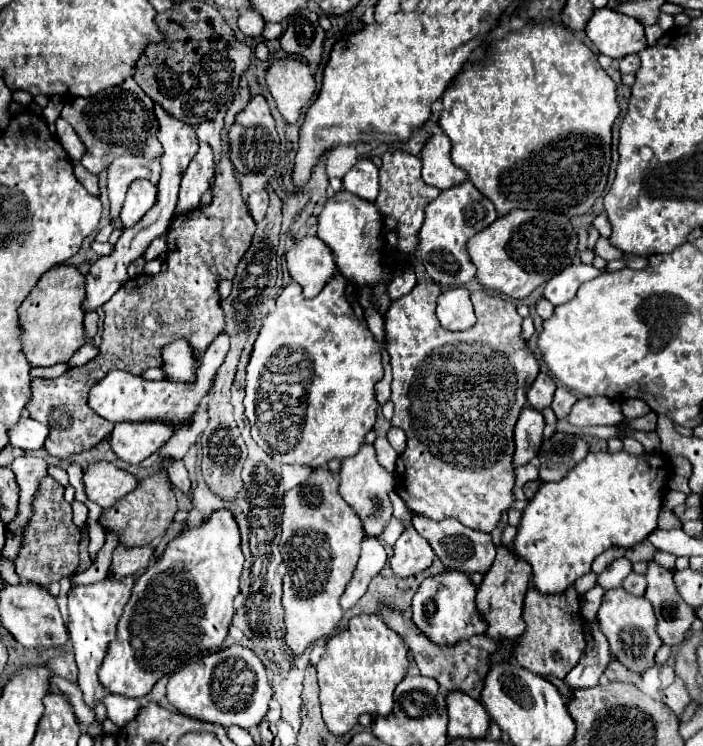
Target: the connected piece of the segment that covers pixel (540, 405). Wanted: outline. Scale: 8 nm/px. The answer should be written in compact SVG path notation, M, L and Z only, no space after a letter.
M538 374L534 384L528 390L528 402L536 410L544 410L552 404L552 396L556 392L556 382L548 374Z

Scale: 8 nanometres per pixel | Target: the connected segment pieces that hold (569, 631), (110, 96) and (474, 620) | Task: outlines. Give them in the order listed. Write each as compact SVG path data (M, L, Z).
M568 586L560 594L544 594L530 588L524 600L524 622L526 630L512 642L514 660L540 676L552 676L564 680L568 672L578 664L584 654L584 622L580 618L580 596L574 586Z
M130 78L120 86L98 92L90 98L72 98L62 108L62 118L76 130L80 140L86 144L88 154L82 158L82 166L86 166L92 174L100 174L108 170L108 164L116 160L118 154L124 152L140 152L140 156L148 156L150 160L160 160L162 150L156 140L156 112L154 102L148 100L144 90Z
M446 570L442 574L430 576L420 584L412 600L412 620L436 644L456 644L474 634L484 634L488 630L488 622L484 620L484 616L478 614L474 602L476 592L478 588L470 580L470 574Z

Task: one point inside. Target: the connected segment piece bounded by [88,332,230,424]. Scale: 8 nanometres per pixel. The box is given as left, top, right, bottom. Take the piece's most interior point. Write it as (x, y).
(119, 396)

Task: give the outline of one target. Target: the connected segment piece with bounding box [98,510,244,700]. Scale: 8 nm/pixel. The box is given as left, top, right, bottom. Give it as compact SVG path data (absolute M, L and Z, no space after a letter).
M228 510L214 512L198 528L184 528L184 532L174 538L164 550L162 558L146 568L146 572L136 580L132 596L124 608L122 620L118 624L118 636L108 648L108 656L98 670L100 684L108 694L118 694L126 698L144 698L160 680L160 676L180 670L188 660L222 648L228 626L234 616L234 598L238 596L238 578L242 574L244 554L240 550L240 532Z

